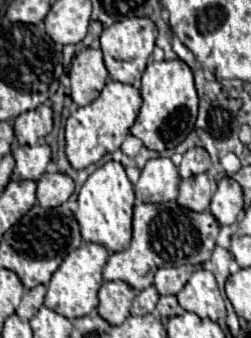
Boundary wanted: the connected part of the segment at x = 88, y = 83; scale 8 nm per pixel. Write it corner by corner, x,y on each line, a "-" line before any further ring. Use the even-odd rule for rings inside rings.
82,49
74,59
72,59
72,69
70,69
70,85
72,85
72,101
76,105
86,105
94,101
108,77
108,71
102,61
102,51
100,49

